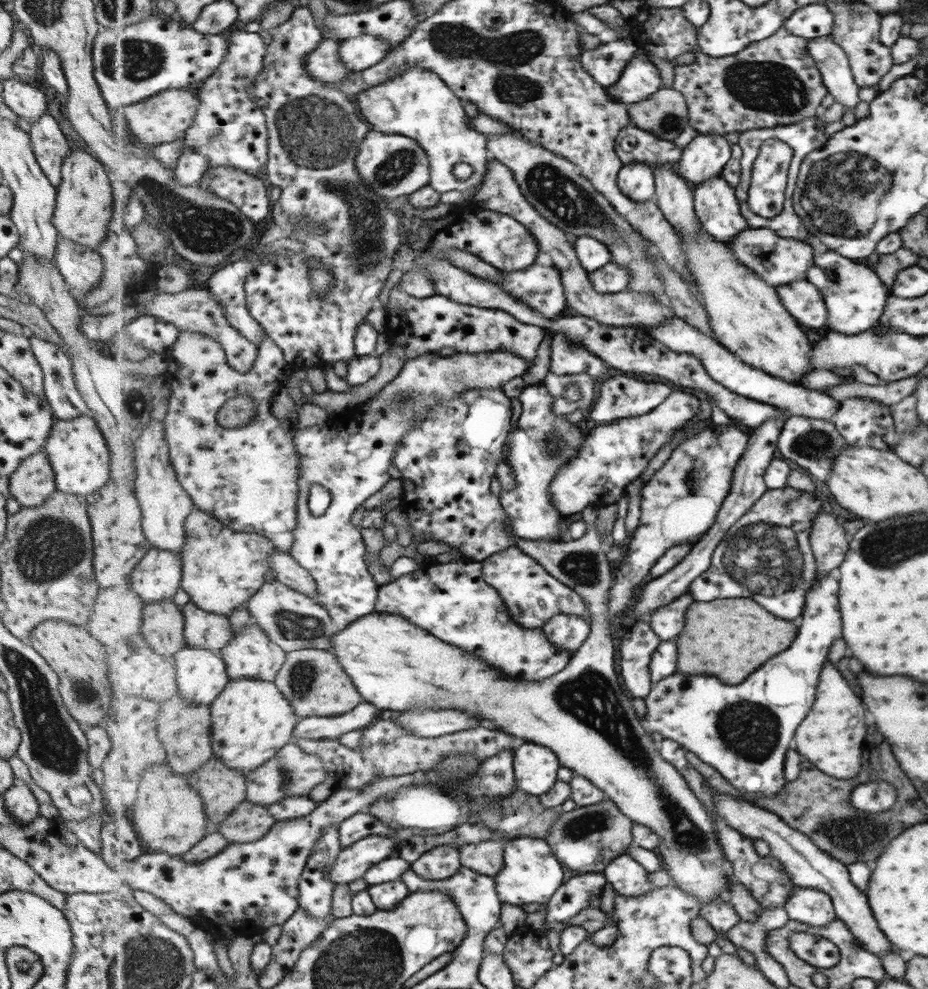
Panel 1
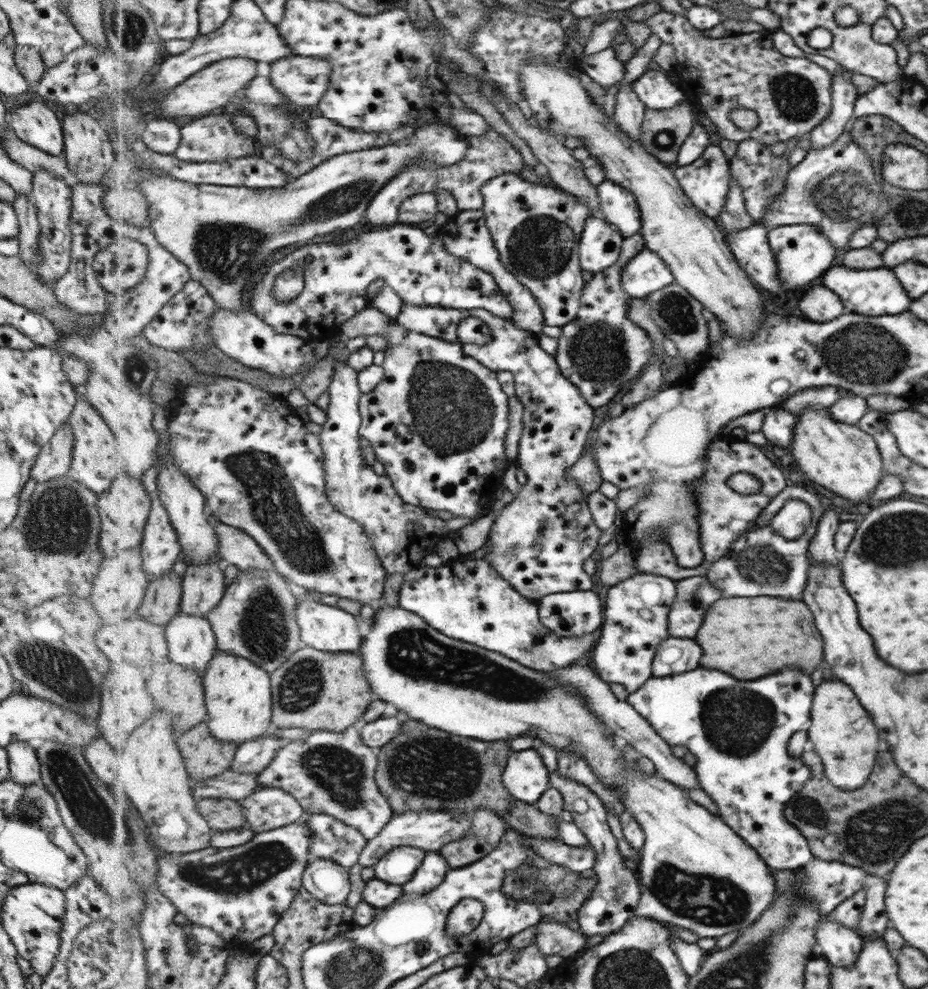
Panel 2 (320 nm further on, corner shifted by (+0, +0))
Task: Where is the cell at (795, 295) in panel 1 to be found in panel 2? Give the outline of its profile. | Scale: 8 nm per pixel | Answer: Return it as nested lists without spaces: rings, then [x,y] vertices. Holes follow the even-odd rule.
[[[813,286],[813,288],[809,288],[803,294],[803,298],[799,300],[797,306],[809,318],[808,321],[818,323],[838,319],[839,316],[845,313],[845,308],[843,308],[837,294],[833,294],[825,286]]]

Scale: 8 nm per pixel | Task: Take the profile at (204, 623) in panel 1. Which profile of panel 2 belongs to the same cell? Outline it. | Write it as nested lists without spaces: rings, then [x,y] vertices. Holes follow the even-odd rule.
[[[223,562],[189,565],[182,579],[182,608],[192,615],[204,616],[222,601],[226,591]]]

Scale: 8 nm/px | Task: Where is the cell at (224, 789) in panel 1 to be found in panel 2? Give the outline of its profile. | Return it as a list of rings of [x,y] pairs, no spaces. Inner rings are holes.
[[[207,720],[190,728],[177,739],[190,778],[197,782],[207,782],[231,770],[237,743],[228,743],[212,735]]]

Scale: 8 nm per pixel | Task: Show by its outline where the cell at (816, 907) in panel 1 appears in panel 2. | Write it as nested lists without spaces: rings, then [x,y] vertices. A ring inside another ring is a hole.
[[[823,920],[818,924],[815,936],[819,943],[817,951],[829,961],[830,966],[847,968],[858,960],[863,940],[855,930]]]

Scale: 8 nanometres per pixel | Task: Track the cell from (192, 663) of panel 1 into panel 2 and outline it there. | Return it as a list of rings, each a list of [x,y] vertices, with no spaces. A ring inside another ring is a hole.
[[[181,610],[165,627],[170,660],[204,674],[219,649],[210,620]]]

